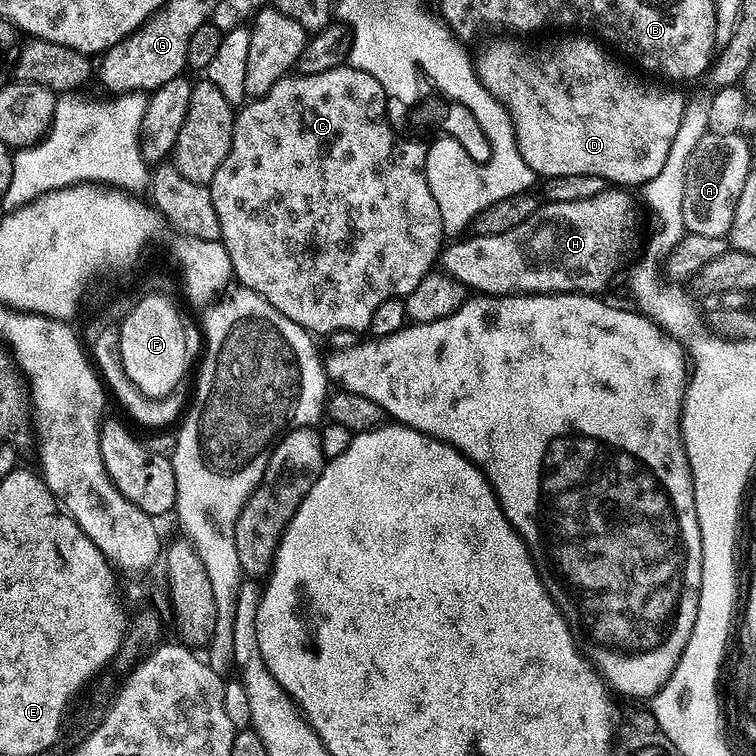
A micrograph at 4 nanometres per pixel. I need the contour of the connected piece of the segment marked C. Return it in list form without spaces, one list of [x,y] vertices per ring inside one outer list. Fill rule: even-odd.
[[[339,66],[326,70],[325,73],[309,76],[283,76],[274,86],[270,86],[265,96],[249,99],[235,113],[232,149],[230,154],[226,154],[222,166],[218,166],[218,174],[214,174],[211,184],[207,185],[214,202],[214,214],[218,214],[220,240],[226,254],[230,254],[233,277],[243,287],[266,298],[266,302],[270,302],[274,310],[290,318],[290,322],[298,322],[298,326],[320,338],[327,338],[330,333],[338,331],[367,333],[378,306],[382,306],[382,302],[387,300],[408,296],[410,290],[414,290],[414,286],[418,286],[418,282],[422,282],[422,278],[433,271],[435,264],[432,263],[435,260],[437,263],[446,244],[442,214],[438,214],[438,202],[434,202],[434,194],[430,194],[430,186],[424,173],[428,149],[416,140],[399,140],[395,130],[388,125],[384,108],[386,109],[386,95],[382,86],[360,69]]]

